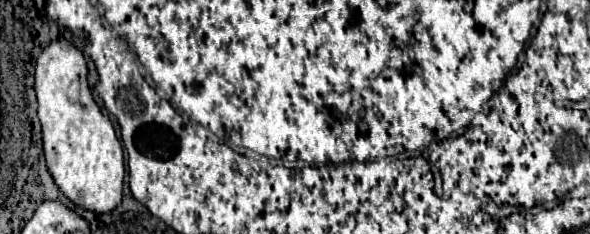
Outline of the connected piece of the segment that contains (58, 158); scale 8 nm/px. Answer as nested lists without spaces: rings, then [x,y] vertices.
[[[56,40],[50,42],[38,62],[36,62],[36,84],[34,84],[36,96],[38,96],[38,118],[42,124],[42,140],[44,140],[44,154],[50,174],[54,176],[54,182],[58,188],[78,206],[92,210],[96,214],[114,210],[122,200],[122,186],[124,186],[124,152],[122,144],[116,136],[112,120],[102,114],[100,106],[96,104],[92,96],[92,88],[88,84],[88,64],[84,54],[70,44],[68,40]]]

